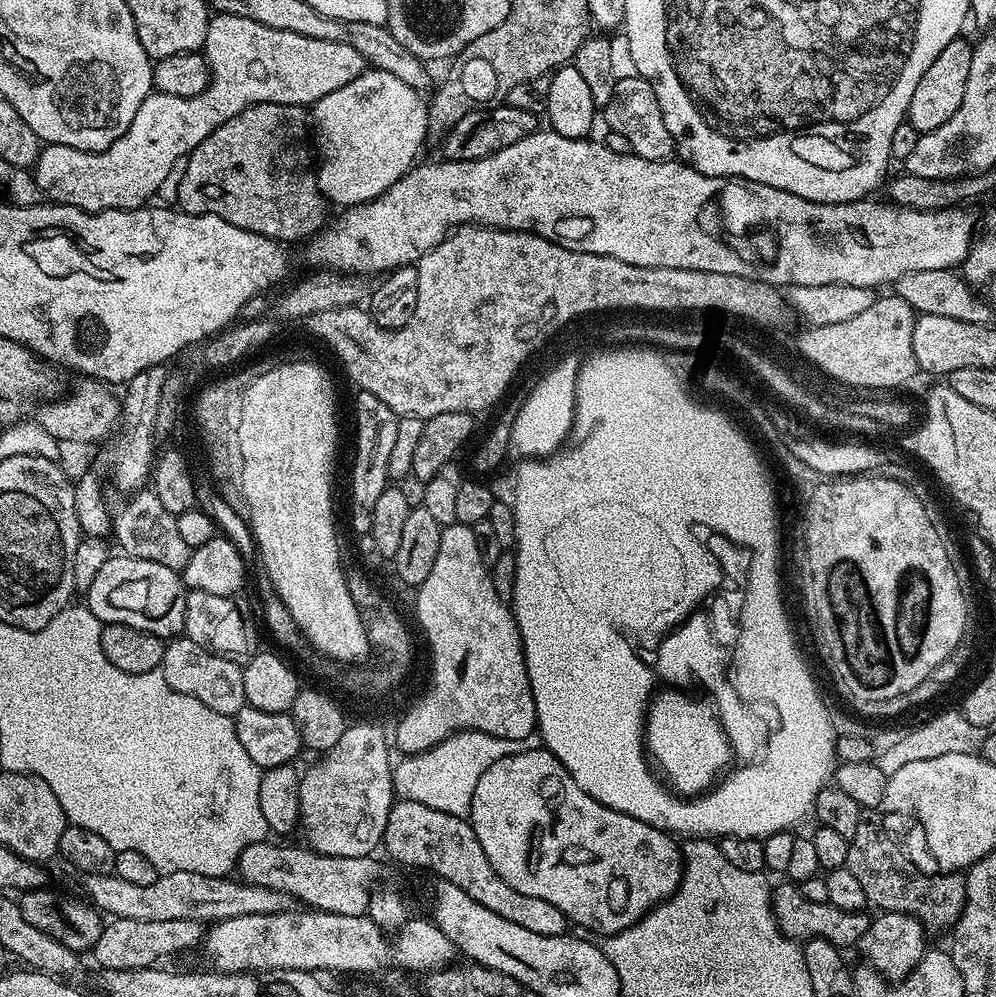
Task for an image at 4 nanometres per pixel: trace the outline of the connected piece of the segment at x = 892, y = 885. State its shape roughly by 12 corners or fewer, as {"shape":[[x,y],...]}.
{"shape":[[861,818],[846,866],[869,905],[951,929],[965,877],[922,870]]}

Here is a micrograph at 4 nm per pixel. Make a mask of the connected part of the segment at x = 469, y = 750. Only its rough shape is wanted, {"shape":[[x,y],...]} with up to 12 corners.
{"shape":[[460,730],[393,769],[393,791],[471,813],[484,732]]}

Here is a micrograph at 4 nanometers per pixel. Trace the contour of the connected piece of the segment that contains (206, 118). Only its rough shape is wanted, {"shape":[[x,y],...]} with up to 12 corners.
{"shape":[[209,19],[210,79],[147,96],[109,148],[44,144],[51,203],[145,207],[252,104],[315,105],[365,71],[338,42]]}

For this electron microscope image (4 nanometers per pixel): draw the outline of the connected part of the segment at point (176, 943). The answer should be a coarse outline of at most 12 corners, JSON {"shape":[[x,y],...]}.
{"shape":[[112,918],[90,952],[101,969],[150,968],[201,943],[199,920]]}

